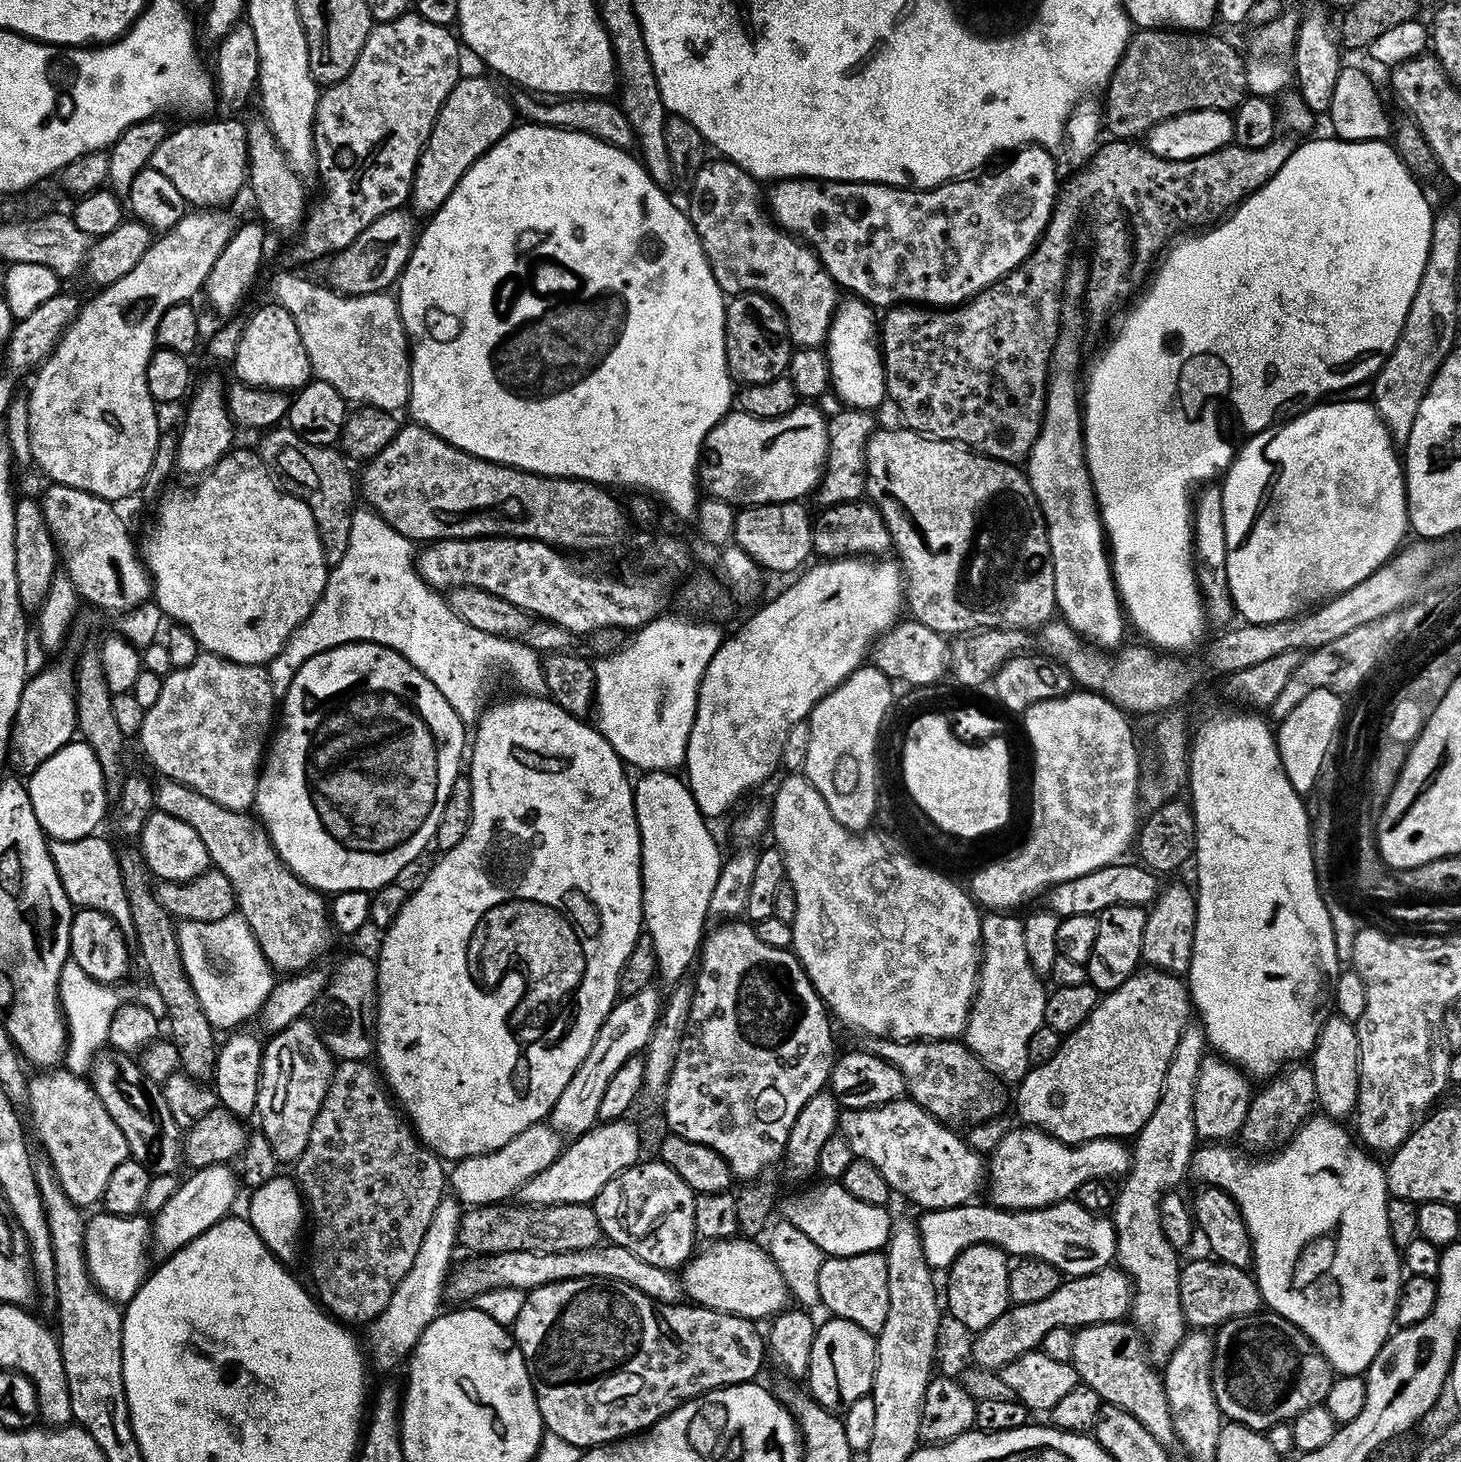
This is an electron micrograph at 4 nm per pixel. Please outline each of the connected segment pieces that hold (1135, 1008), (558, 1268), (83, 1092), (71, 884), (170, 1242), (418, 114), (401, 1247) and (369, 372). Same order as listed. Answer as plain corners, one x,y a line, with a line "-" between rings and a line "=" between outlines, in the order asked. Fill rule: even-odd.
1158,968
1137,970
1125,980
1119,981
1115,987
1113,992
1105,991
1101,995
1100,1003
1092,1011
1090,1018
1086,1018
1086,1022
1082,1022
1082,1026
1078,1026
1076,1032
1071,1032
1069,1036
1061,1039
1060,1048
1049,1061
1029,1067
1028,1073
1024,1075
1023,1080
1019,1081
1017,1087
1020,1089
1016,1092
1016,1112
1024,1119
1021,1121
1025,1125
1040,1129
1041,1132
1047,1132
1055,1140
1060,1140
1064,1144
1085,1144
1087,1140
1101,1140
1104,1136
1132,1138
1142,1130
1142,1126
1146,1126
1146,1118
1150,1118
1150,1114
1154,1114
1154,1106
1158,1106
1158,1098
1162,1094
1162,1082
1174,1058
1178,1040
1182,1038
1184,1029
1190,1023
1188,1015
1192,1016
1194,1012
1187,983
1179,975
1171,972
1162,972
=
611,1242
601,1243
586,1250
570,1250
562,1254
530,1254
529,1252
493,1252
483,1258
472,1258
469,1264
448,1276
446,1292
460,1302
475,1301
484,1292
492,1292
496,1288
519,1288
531,1290
538,1286
546,1286
563,1280
617,1280
626,1282
652,1300
663,1304
675,1304
681,1299
682,1284
675,1271
659,1268
643,1261
636,1253
=
44,1070
33,1075
28,1081
28,1099
26,1109
32,1119
32,1128
44,1147
43,1155
51,1164
66,1198
78,1206
103,1201
106,1182
110,1174
114,1174
117,1166
122,1166
124,1160
129,1159
128,1143
122,1138
122,1130
114,1126
114,1118
106,1114
106,1106
98,1098
98,1094
92,1089
91,1083
84,1076
76,1076
67,1070
=
100,834
83,836
77,840
52,840
48,845
48,853
62,882
62,890
66,890
73,906
77,909
93,908
106,914
121,929
131,929
130,906
124,880
120,876
118,852
115,847
112,849
110,841
103,840
=
227,1163
206,1165
204,1168
195,1169
185,1180
179,1181
178,1187
174,1194
170,1194
170,1198
166,1202
166,1206
162,1206
160,1212
155,1213
154,1219
150,1224
150,1252
153,1257
167,1258
180,1248
184,1247
194,1238
198,1238
198,1234
202,1234
210,1226
214,1226
219,1220
224,1219
233,1211
232,1203
236,1200
236,1184
238,1188
238,1176
235,1171
230,1170
231,1167
=
414,10
393,20
373,23
366,46
358,54
358,62
337,84
321,91
312,123
312,145
316,151
316,172
324,193
316,205
307,209
304,223
295,237
292,256
296,260
316,260
319,256
341,252
374,218
409,203
416,163
430,130
442,110
442,102
454,90
462,75
462,44
451,27
426,22
=
341,1060
333,1067
326,1098
318,1118
314,1118
314,1126
310,1126
310,1142
306,1142
306,1150
294,1161
294,1179
310,1221
310,1232
312,1228
308,1268
316,1283
314,1292
319,1303
348,1326
367,1326
390,1306
398,1282
414,1266
418,1246
422,1246
434,1212
446,1195
445,1161
420,1142
382,1083
381,1073
370,1065
363,1060
=
280,272
272,280
275,303
294,318
306,358
310,358
313,377
330,383
353,405
372,405
399,413
399,408
408,403
412,369
399,299
388,290
365,296
342,296
321,284
303,280
296,272

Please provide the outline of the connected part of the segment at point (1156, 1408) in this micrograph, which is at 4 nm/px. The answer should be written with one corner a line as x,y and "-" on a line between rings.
1115,1320
1079,1329
1073,1338
1071,1363
1083,1384
1090,1386
1090,1390
1098,1390
1104,1404
1113,1404
1134,1414
1134,1418
1138,1418
1160,1444
1173,1443
1172,1415
1164,1382
1161,1373
1152,1369
1154,1364
1145,1337
1135,1323

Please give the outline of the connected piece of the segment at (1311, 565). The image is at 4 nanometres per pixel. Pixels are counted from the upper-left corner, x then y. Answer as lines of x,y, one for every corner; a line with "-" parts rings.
1332,398
1327,402
1314,404
1305,412
1299,412
1296,416
1277,423
1271,430
1249,435
1245,439
1248,441
1241,448
1239,445
1238,451
1233,455
1232,465
1222,477
1219,490
1222,494
1222,518
1226,530
1226,582
1232,607
1238,616
1241,616
1241,621
1249,624
1274,623
1315,609
1333,596
1340,596
1351,587
1358,586
1363,579
1369,578
1383,564
1392,560
1405,543
1404,535
1409,535
1407,507
1388,508
1388,500
1404,502
1408,499
1408,491
1404,485
1404,465
1397,441
1392,439
1390,430
1378,414
1375,404
1367,399
1340,399
1344,398

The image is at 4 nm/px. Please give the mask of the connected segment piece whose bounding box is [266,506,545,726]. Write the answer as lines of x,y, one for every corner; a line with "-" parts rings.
360,506
352,513
350,522
350,542
346,546
346,554
342,554
342,562
331,565
328,581
322,590
307,618
297,625
276,657
269,660
266,667
270,686
278,698
284,697
290,682
294,682
294,674
302,670
302,666
314,654
322,654
331,648
343,644
381,644
406,658
442,693
442,698
454,706
454,714
465,726
475,725
485,707
484,683
488,680
488,671
492,664
505,668
512,675
519,691
524,694
540,694
545,691
544,670
541,653
524,644
523,639
509,638
486,634
486,630
478,630
478,626
470,626
448,605
447,599
437,589
421,579
414,563
413,541
407,540
398,530
389,526
379,514
367,506

